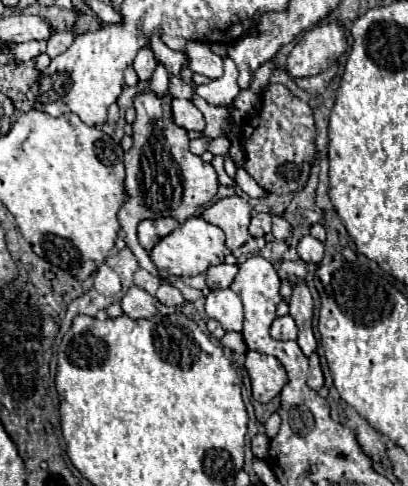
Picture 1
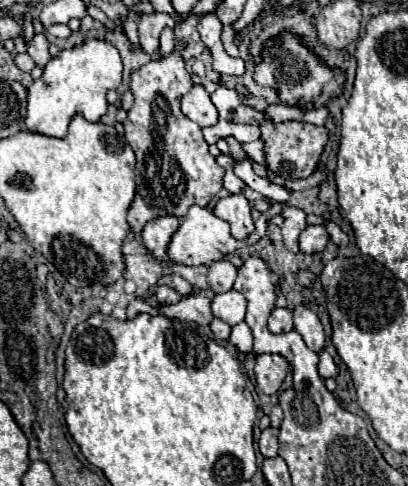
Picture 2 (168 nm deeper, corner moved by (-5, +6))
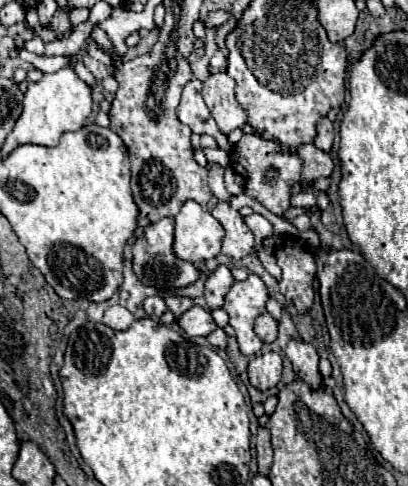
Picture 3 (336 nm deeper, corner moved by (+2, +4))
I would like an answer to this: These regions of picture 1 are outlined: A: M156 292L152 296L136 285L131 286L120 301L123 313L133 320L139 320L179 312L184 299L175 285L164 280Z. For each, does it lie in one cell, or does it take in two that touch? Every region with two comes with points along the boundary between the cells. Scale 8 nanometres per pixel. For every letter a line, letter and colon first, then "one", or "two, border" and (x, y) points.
A: two, border (154, 297), (164, 305), (176, 306), (178, 308)

